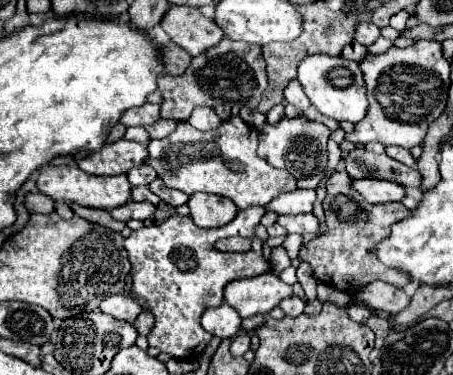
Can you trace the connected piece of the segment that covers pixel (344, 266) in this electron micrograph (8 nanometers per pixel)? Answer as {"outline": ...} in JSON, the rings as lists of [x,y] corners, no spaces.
{"outline":[[[336,171],[326,179],[326,199],[324,199],[324,213],[328,223],[328,233],[312,239],[302,245],[300,259],[312,267],[312,275],[334,289],[344,293],[358,293],[372,281],[386,281],[398,289],[404,289],[412,279],[408,273],[400,273],[398,269],[386,267],[376,257],[376,245],[388,237],[388,229],[408,217],[412,213],[402,203],[378,203],[372,205],[364,201],[356,189],[352,189],[352,179],[346,171]]]}

